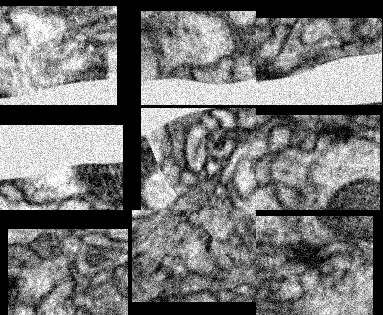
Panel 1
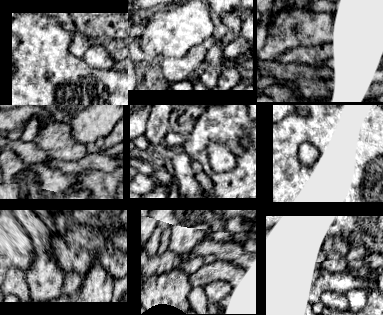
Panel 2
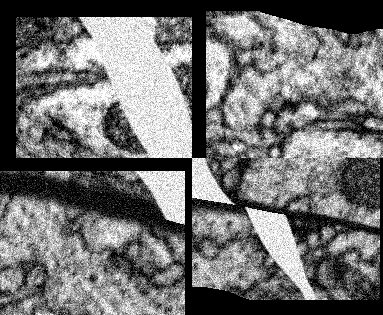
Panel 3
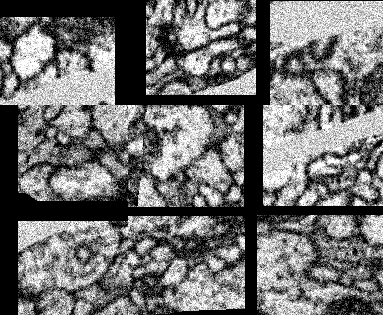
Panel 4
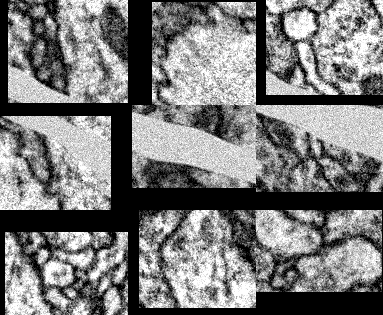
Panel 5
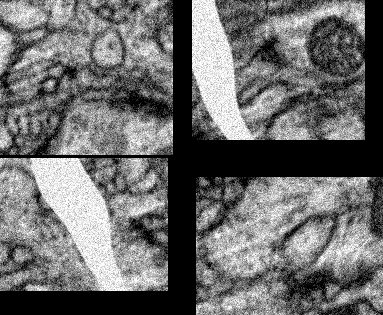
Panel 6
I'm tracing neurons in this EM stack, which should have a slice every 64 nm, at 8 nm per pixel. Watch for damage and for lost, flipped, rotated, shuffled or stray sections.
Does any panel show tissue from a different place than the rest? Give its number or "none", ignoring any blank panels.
5

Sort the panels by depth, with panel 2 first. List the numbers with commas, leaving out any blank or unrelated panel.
2, 1, 4, 6, 3

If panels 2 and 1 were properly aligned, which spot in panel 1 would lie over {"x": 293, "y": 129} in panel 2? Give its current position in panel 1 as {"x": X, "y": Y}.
{"x": 294, "y": 161}

